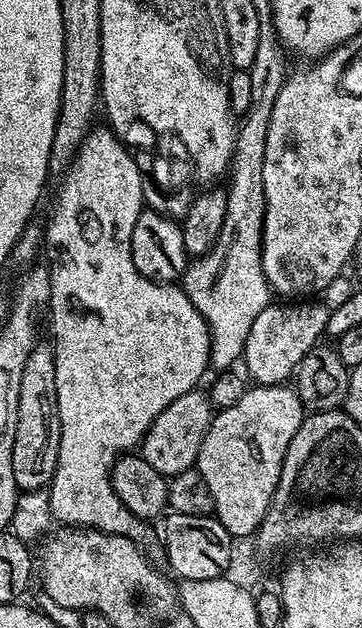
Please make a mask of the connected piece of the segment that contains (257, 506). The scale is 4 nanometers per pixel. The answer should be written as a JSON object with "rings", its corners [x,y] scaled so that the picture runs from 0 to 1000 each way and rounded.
{"rings":[[[804,613],[685,615],[674,621],[666,639],[655,639],[655,645],[613,650],[586,666],[577,689],[566,689],[566,702],[555,702],[544,748],[555,753],[566,772],[577,772],[577,785],[588,785],[591,825],[602,826],[610,836],[622,836],[622,842],[641,855],[702,854],[713,847],[732,817],[749,809],[749,793],[776,760],[798,702],[809,702],[840,666],[843,646],[826,635],[818,618]]]}

